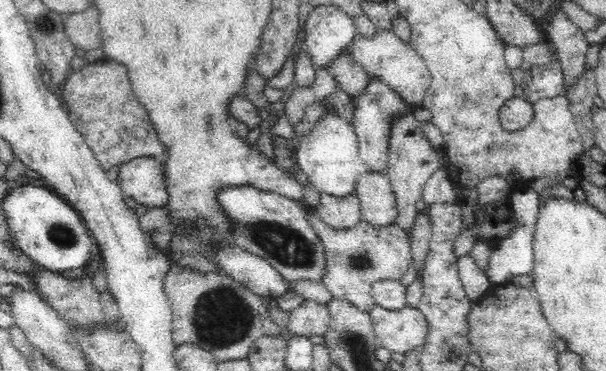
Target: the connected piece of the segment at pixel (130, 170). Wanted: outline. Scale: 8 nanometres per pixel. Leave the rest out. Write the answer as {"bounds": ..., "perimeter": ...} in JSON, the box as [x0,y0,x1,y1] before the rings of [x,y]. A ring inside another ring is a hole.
{"bounds":[118,157,170,207],"perimeter":[[[140,157],[124,163],[120,167],[118,185],[122,193],[134,199],[138,205],[166,207],[170,203],[170,193],[166,189],[166,167],[162,159]]]}

